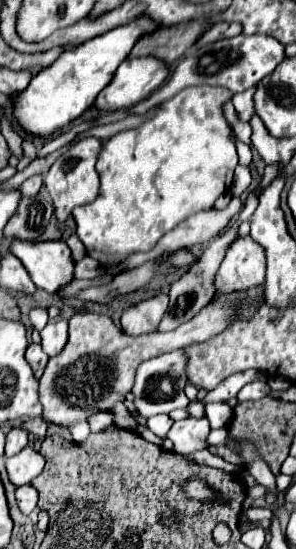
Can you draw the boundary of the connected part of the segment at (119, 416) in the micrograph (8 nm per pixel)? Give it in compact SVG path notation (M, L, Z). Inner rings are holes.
M115 404L111 408L111 412L115 414L115 426L119 426L119 428L133 428L133 430L139 428L139 422L137 422L135 414L131 414L125 404Z

